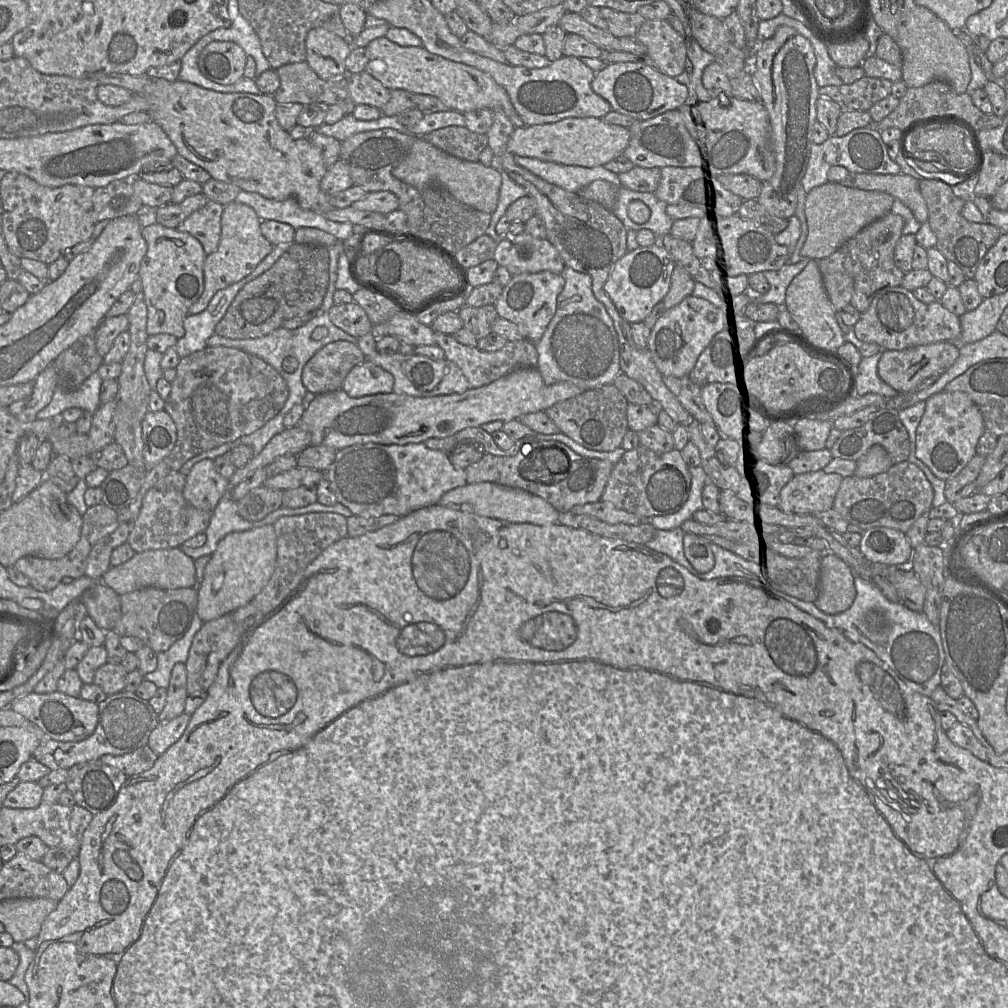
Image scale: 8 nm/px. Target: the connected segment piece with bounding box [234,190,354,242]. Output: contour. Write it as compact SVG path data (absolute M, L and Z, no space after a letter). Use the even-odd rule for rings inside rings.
M241 190L234 202L253 208L261 221L273 220L287 223L295 230L304 227L317 228L332 234L338 241L342 242L354 234L351 223L334 222L320 212L303 209L295 199L275 201L258 193Z

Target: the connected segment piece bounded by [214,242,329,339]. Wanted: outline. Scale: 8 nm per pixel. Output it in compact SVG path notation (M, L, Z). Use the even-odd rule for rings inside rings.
M293 242L269 270L239 290L214 334L231 339L259 338L280 328L287 319L314 314L322 306L328 282L328 248Z

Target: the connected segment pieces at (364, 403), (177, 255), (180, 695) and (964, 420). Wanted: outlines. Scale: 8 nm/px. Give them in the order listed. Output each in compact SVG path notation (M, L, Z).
M537 368L517 369L488 385L470 388L464 393L432 397L390 392L352 398L344 390L339 389L317 395L305 408L299 425L310 433L310 445L326 446L336 451L351 445L369 442L383 445L405 445L425 442L430 438L445 438L465 428L481 427L493 421L508 422L533 412L547 411L555 404L576 397L584 391L586 390L568 382L546 385Z
M158 223L142 227L142 235L147 243L147 252L141 261L138 277L142 282L142 293L147 306L147 334L171 334L181 338L185 334L183 321L189 308L200 298L204 290L203 266L207 254L198 239L187 232L166 228Z
M176 663L167 687L165 707L159 713L160 721L169 721L184 713L187 692L187 671L184 663Z
M941 391L925 401L925 412L916 431L916 457L935 476L948 480L961 472L976 455L979 438L985 432L983 416L972 399L961 391Z

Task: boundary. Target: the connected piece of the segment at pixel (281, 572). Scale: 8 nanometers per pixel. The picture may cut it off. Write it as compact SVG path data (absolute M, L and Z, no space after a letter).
M332 512L281 516L272 526L277 543L275 569L265 587L250 602L263 614L275 610L295 592L302 581L305 569L316 557L331 544L348 536L347 518Z

